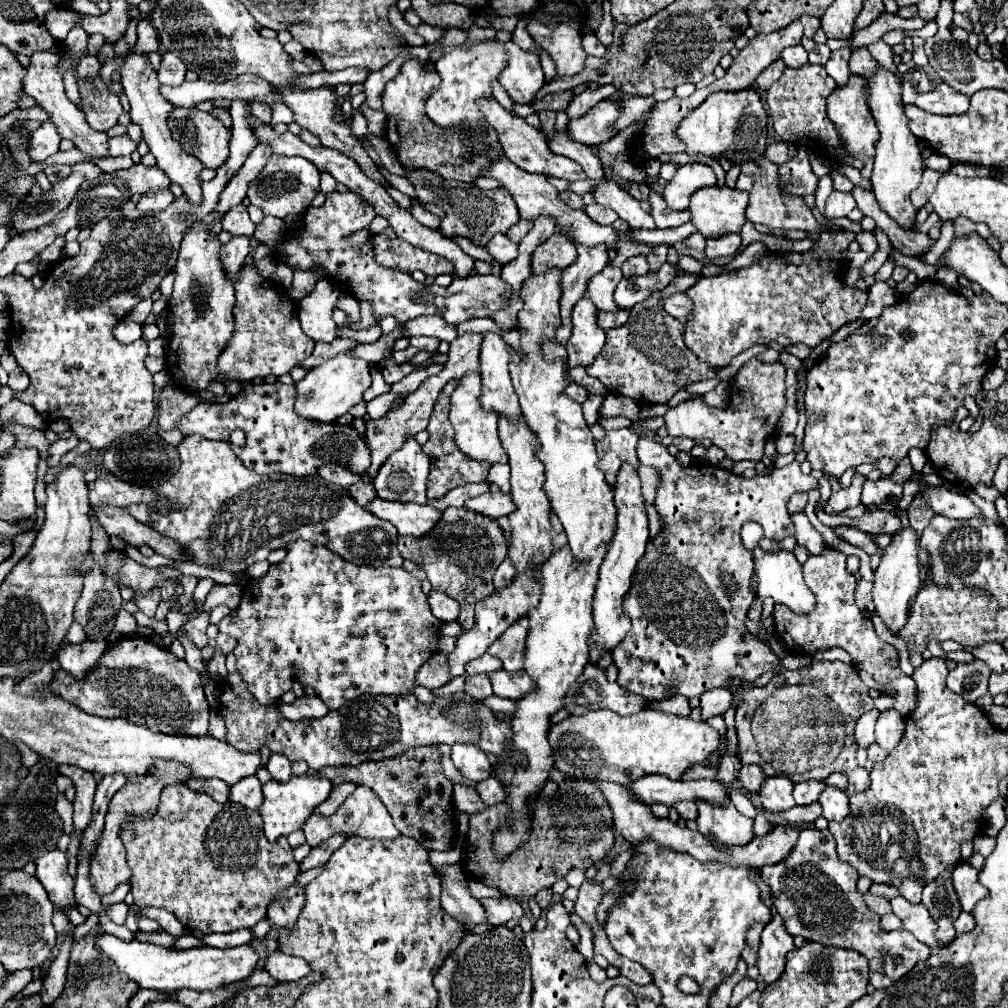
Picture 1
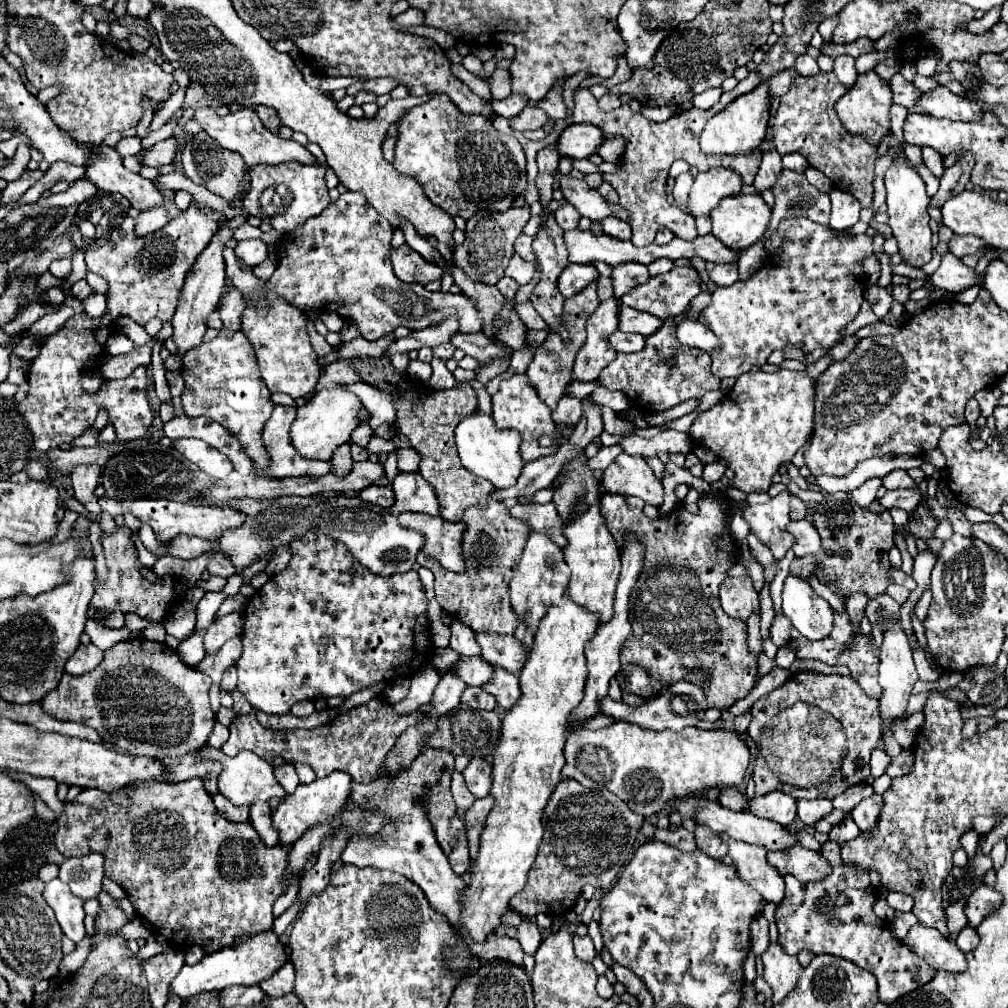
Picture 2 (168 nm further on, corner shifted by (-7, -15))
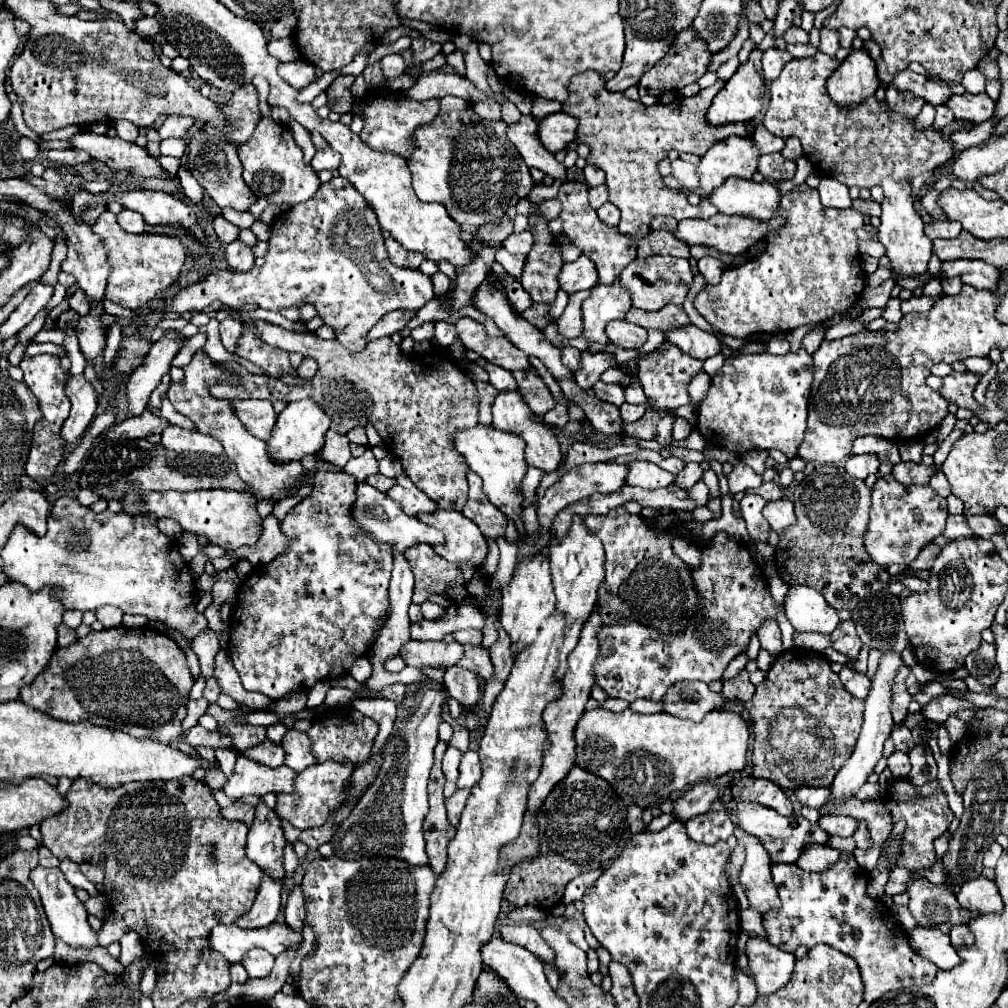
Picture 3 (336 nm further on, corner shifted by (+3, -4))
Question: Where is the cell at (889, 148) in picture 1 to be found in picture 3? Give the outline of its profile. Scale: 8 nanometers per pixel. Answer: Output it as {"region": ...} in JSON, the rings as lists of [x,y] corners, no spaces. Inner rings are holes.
{"region":[[[890,176],[882,178],[882,190],[884,190],[884,202],[882,202],[882,224],[880,224],[880,244],[886,248],[886,256],[890,258],[892,272],[900,278],[916,278],[922,276],[928,270],[928,260],[932,256],[932,242],[924,234],[924,222],[914,210],[912,202],[912,190],[908,182],[894,182]]]}

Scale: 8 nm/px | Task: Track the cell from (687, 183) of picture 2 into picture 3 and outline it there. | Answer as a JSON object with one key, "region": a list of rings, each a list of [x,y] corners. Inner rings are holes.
{"region":[[[674,160],[672,162],[672,176],[678,178],[686,190],[698,190],[698,176],[696,176],[696,164],[684,162],[684,160]]]}

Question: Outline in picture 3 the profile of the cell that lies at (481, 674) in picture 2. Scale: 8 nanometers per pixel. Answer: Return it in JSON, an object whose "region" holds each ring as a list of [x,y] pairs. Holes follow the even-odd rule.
{"region":[[[408,640],[400,648],[400,656],[406,662],[406,666],[434,666],[434,668],[446,668],[458,664],[458,660],[464,656],[464,650],[458,642],[414,642]]]}

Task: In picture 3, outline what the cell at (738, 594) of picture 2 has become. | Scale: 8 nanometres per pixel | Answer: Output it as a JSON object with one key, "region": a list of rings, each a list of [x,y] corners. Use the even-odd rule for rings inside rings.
{"region":[[[716,532],[708,542],[704,542],[702,564],[698,568],[692,568],[692,584],[702,598],[702,608],[696,614],[688,616],[688,626],[676,636],[662,636],[662,632],[656,632],[656,628],[648,628],[638,620],[618,620],[616,624],[600,626],[600,632],[596,634],[600,642],[600,652],[594,664],[594,682],[610,698],[622,698],[626,702],[648,698],[658,702],[664,698],[668,686],[676,682],[702,680],[708,684],[712,680],[720,680],[730,660],[734,660],[748,648],[750,638],[758,632],[760,624],[766,618],[776,620],[776,614],[780,610],[780,604],[776,604],[770,596],[762,568],[756,566],[756,560],[752,560],[746,544],[730,538],[726,532]]]}

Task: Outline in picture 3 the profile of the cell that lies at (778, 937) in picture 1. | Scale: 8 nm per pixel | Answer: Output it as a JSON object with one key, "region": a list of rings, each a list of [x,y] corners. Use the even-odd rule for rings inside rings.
{"region":[[[750,936],[746,942],[746,956],[758,994],[772,994],[788,984],[794,970],[794,954],[782,952],[768,940]]]}

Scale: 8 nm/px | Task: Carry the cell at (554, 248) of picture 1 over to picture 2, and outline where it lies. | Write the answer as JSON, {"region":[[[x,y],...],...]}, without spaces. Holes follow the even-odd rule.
{"region":[[[568,265],[566,271],[562,271],[562,275],[558,277],[558,289],[564,297],[572,297],[574,293],[582,291],[596,277],[598,277],[598,271],[594,265],[586,265],[586,267]]]}

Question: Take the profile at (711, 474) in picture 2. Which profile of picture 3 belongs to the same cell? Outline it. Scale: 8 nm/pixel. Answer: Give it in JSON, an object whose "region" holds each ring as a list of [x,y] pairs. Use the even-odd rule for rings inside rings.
{"region":[[[690,462],[690,464],[686,464],[686,468],[684,468],[682,472],[676,474],[674,484],[676,484],[678,488],[682,488],[682,490],[690,490],[700,478],[702,478],[702,468],[700,468],[700,464]]]}

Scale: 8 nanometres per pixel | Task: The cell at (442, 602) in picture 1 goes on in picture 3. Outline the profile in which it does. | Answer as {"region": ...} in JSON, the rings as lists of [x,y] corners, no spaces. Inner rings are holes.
{"region":[[[468,628],[468,630],[458,630],[454,634],[454,640],[460,644],[482,644],[482,632]]]}

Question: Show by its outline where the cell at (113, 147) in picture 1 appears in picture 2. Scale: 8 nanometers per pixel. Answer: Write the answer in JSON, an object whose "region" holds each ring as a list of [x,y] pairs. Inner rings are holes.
{"region":[[[174,137],[156,143],[152,149],[142,151],[142,165],[146,167],[162,167],[166,163],[172,163],[174,155],[178,153],[178,143]]]}

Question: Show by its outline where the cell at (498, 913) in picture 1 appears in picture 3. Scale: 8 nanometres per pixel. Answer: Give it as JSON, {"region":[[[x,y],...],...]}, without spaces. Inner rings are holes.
{"region":[[[500,926],[500,936],[508,942],[520,944],[522,948],[534,952],[542,962],[554,966],[554,952],[552,948],[544,942],[540,932],[534,926]]]}

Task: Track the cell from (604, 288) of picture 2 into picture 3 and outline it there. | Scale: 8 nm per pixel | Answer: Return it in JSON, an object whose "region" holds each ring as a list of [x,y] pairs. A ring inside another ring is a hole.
{"region":[[[590,290],[578,291],[570,296],[570,302],[564,310],[564,314],[556,320],[558,324],[558,332],[566,338],[574,338],[578,334],[582,334],[582,302],[590,296]]]}

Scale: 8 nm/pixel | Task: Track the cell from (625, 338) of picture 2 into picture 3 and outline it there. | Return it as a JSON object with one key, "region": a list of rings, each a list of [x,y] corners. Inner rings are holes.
{"region":[[[626,320],[610,322],[606,332],[608,332],[610,342],[624,350],[642,350],[642,346],[646,342],[646,330],[636,324],[630,324]]]}

